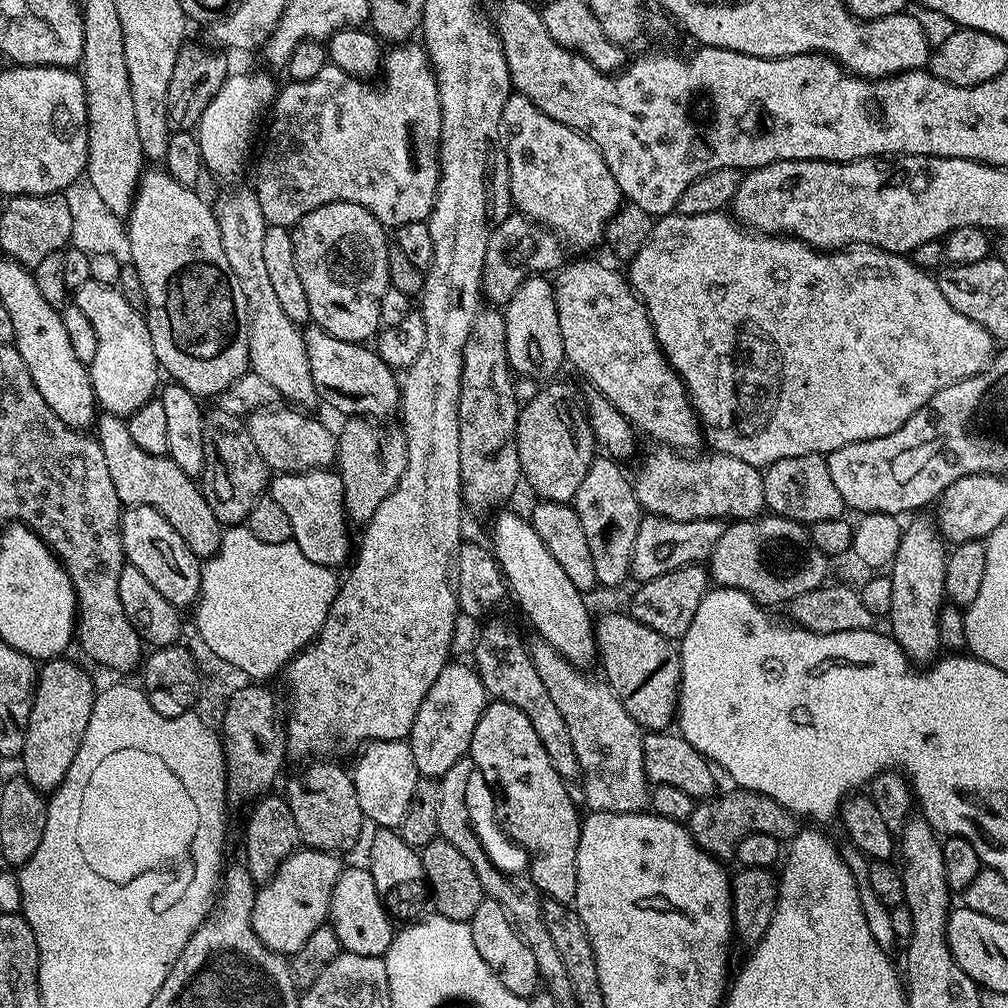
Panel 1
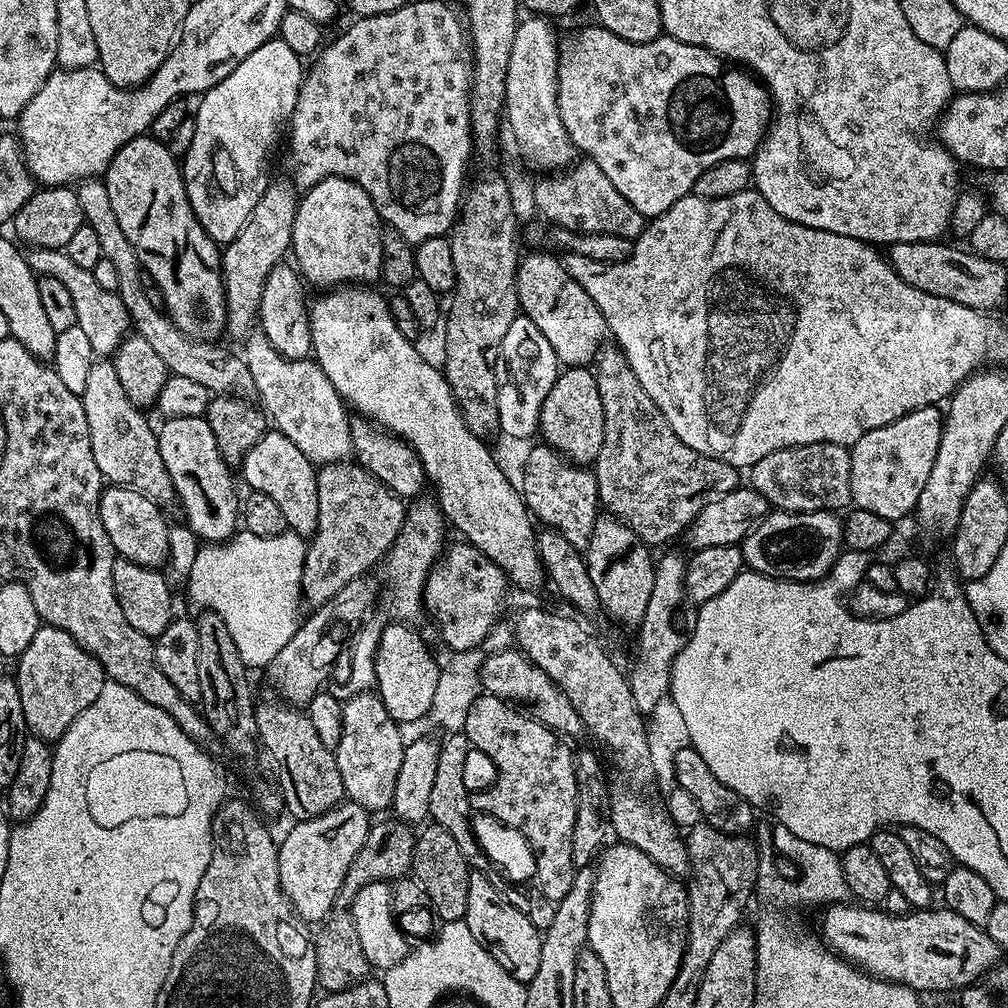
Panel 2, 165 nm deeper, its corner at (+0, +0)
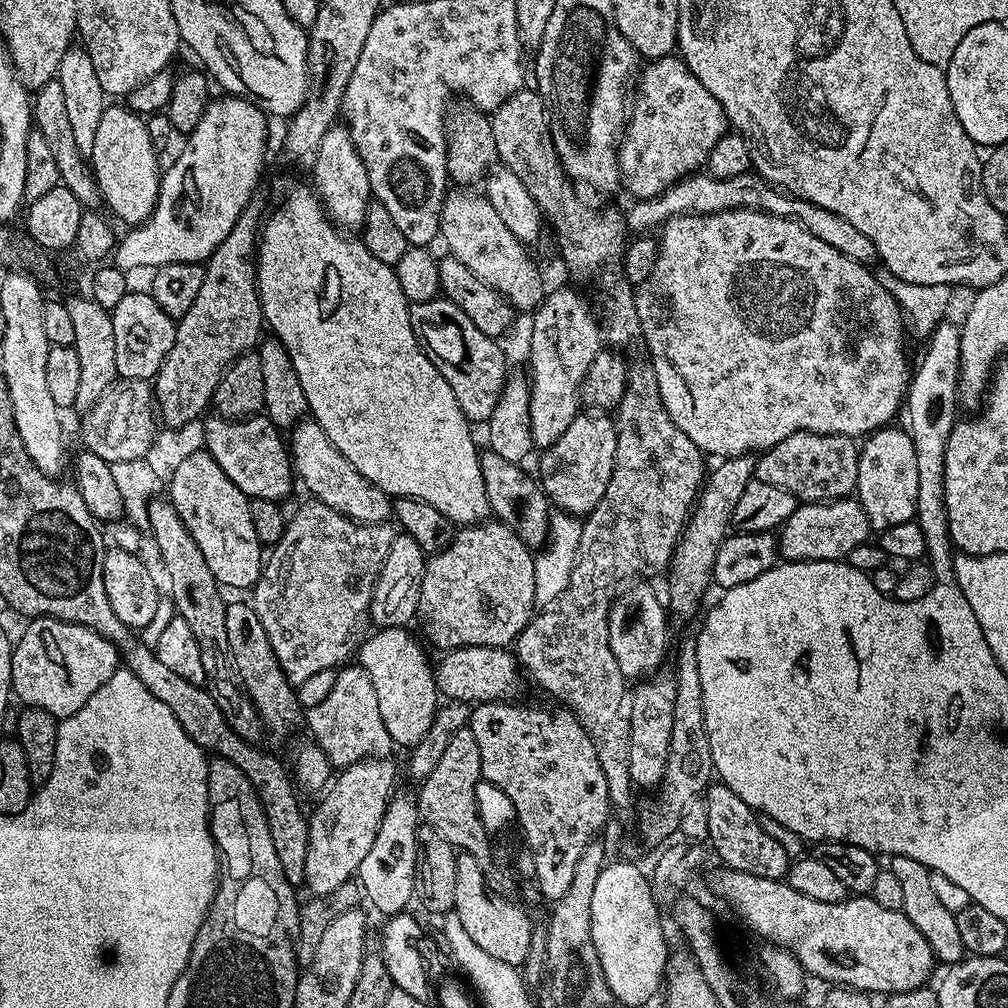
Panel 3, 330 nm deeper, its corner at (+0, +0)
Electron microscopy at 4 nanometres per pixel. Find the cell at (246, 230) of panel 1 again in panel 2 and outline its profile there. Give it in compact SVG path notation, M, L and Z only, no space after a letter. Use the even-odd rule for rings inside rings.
M259 330L249 332L243 344L242 355L250 370L250 378L254 378L259 407L271 423L272 420L276 423L273 424L275 431L286 434L286 438L290 438L290 442L294 442L294 446L298 446L298 450L302 450L302 454L306 454L306 458L312 464L323 466L347 461L353 455L350 412L344 399L340 397L338 390L334 390L330 378L326 378L315 359L291 360L278 354L274 346L270 346L266 334Z

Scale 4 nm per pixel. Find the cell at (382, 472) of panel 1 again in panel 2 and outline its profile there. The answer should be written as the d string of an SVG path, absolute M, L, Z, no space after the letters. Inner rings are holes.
M341 462L339 464L326 464L317 471L318 482L318 522L316 531L307 541L305 554L304 576L301 578L303 599L319 606L335 601L343 593L350 582L359 576L367 576L373 571L372 567L379 565L388 555L388 549L396 543L398 534L404 525L406 504L401 497L394 494L374 474L361 468L355 462Z

